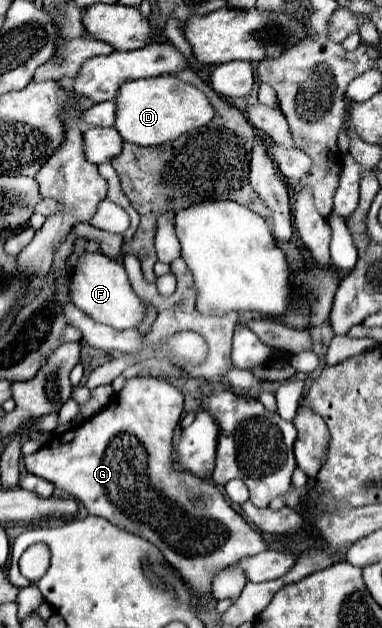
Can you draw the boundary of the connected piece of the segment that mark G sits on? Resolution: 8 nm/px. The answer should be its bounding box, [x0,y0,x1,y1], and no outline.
[24,376,270,612]

